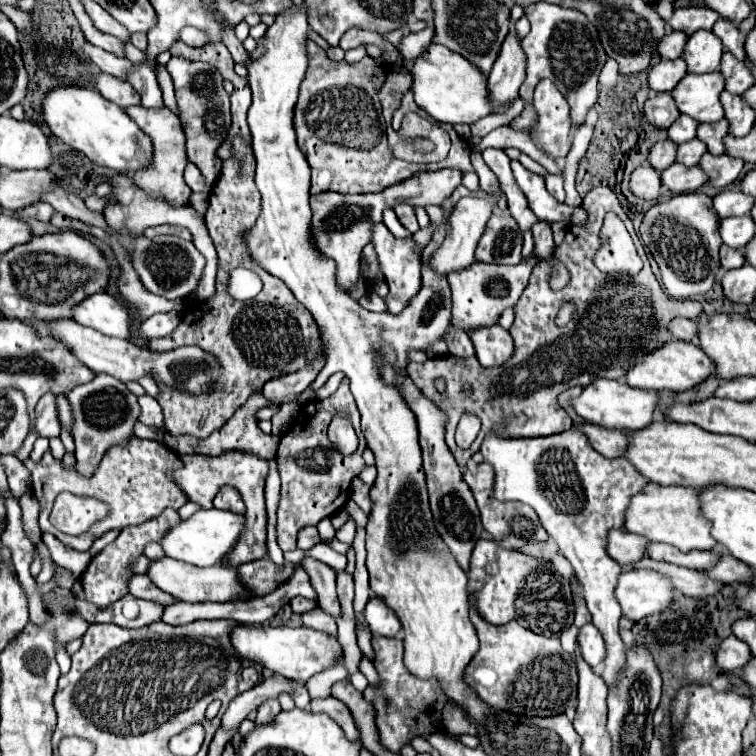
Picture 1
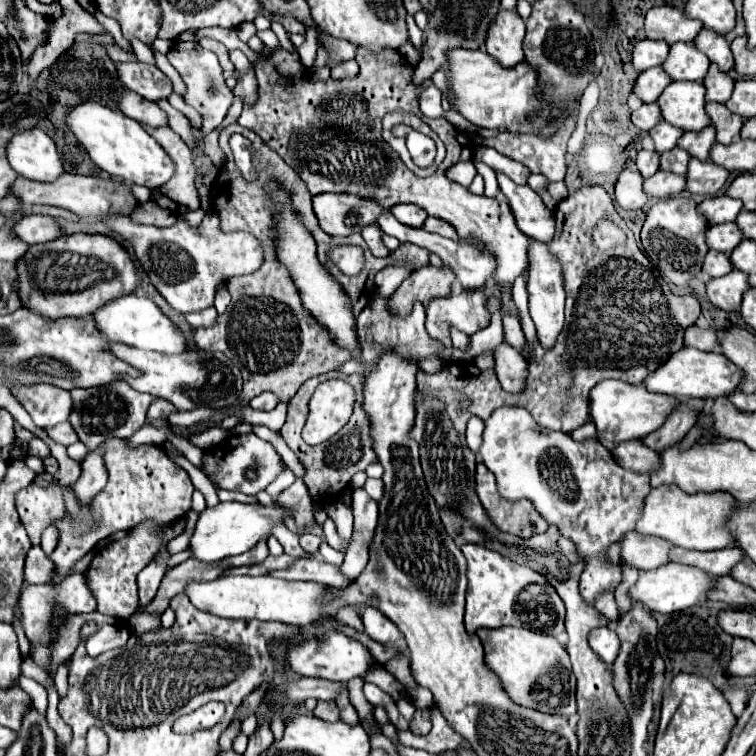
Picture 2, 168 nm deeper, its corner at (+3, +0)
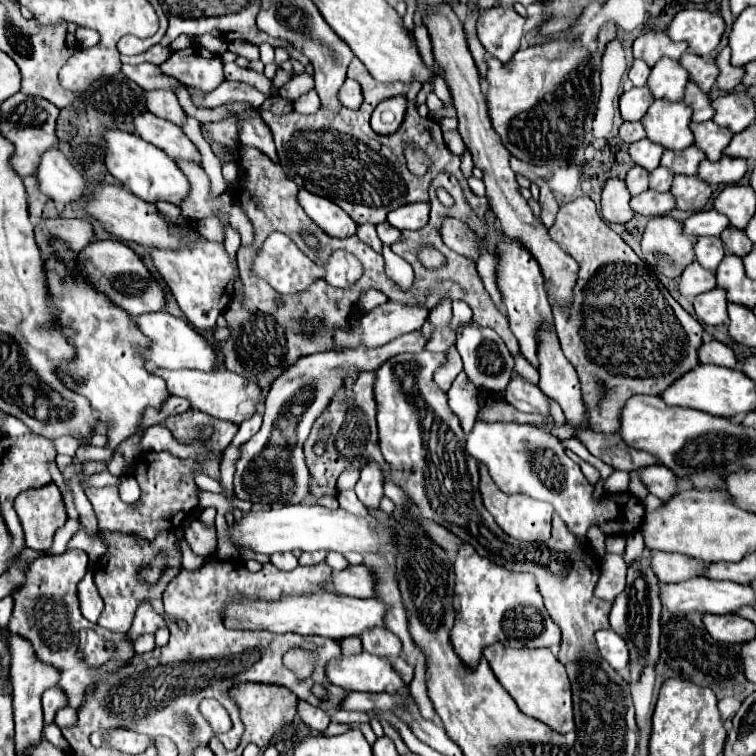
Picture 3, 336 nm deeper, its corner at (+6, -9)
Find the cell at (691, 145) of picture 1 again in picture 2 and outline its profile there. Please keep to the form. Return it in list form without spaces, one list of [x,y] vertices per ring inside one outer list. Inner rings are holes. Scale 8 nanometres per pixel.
[[[673,148],[673,150],[661,154],[659,168],[665,170],[665,172],[673,172],[673,174],[685,176],[687,162],[689,162],[689,154],[685,150],[681,150],[681,148]]]

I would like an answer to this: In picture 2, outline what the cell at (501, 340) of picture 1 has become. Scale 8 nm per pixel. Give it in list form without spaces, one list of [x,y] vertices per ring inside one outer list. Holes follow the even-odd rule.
[[[501,344],[495,350],[495,372],[505,388],[505,392],[525,392],[525,376],[527,374],[527,360],[521,352],[511,348],[509,344]]]

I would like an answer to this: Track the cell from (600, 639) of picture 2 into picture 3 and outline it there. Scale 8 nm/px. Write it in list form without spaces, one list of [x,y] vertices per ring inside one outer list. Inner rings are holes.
[[[612,629],[598,631],[596,633],[596,643],[598,643],[602,659],[606,659],[616,671],[620,671],[628,665],[626,641],[622,641],[622,637],[618,637],[618,633],[614,633]]]

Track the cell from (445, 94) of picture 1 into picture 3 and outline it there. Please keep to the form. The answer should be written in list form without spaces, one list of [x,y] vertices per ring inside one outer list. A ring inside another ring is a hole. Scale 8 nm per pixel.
[[[612,21],[604,23],[598,33],[600,51],[588,53],[580,39],[574,49],[566,49],[566,41],[550,41],[550,45],[538,45],[520,49],[512,61],[500,63],[494,57],[486,61],[488,71],[484,75],[488,89],[486,89],[486,105],[488,117],[492,121],[494,131],[500,135],[502,145],[510,151],[510,155],[518,157],[520,161],[534,161],[532,165],[548,165],[556,169],[560,165],[584,165],[584,149],[592,141],[592,119],[600,95],[600,53],[614,39],[616,25]]]

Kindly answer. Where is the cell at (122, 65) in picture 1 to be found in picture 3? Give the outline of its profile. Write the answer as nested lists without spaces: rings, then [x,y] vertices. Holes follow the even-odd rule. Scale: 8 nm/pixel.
[[[154,89],[154,91],[144,91],[144,105],[150,113],[168,119],[176,125],[184,123],[184,111],[176,99],[176,95],[172,91],[164,91],[164,89]]]

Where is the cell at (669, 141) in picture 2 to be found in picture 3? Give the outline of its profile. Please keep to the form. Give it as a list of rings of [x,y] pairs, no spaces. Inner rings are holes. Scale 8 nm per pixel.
[[[642,139],[630,145],[630,157],[636,165],[642,165],[648,171],[654,171],[660,165],[660,157],[664,153],[664,147],[650,141],[650,139]]]

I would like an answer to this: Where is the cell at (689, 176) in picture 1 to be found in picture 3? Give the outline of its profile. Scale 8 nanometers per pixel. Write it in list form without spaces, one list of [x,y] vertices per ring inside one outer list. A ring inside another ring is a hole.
[[[648,189],[630,201],[632,209],[636,215],[646,215],[646,217],[656,217],[656,215],[666,215],[676,207],[674,195],[668,193],[658,193],[654,189]]]

